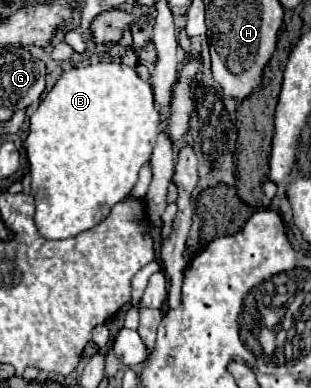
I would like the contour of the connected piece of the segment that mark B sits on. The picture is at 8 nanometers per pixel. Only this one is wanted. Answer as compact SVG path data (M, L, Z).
M110 61L110 63L96 63L96 65L88 65L88 67L70 69L68 73L64 73L60 77L60 81L54 85L54 89L40 103L40 107L32 113L30 133L28 133L26 143L24 143L26 153L28 153L28 163L32 163L32 175L30 177L32 177L32 195L34 195L34 201L36 201L36 217L34 219L36 219L36 227L38 227L40 235L46 237L46 239L68 239L68 237L74 237L74 235L78 235L86 229L92 229L100 221L104 221L110 215L110 209L130 195L130 191L134 189L134 185L138 181L140 167L150 161L154 141L158 137L158 125L160 125L160 113L154 109L152 87L150 87L150 83L142 81L132 67Z

